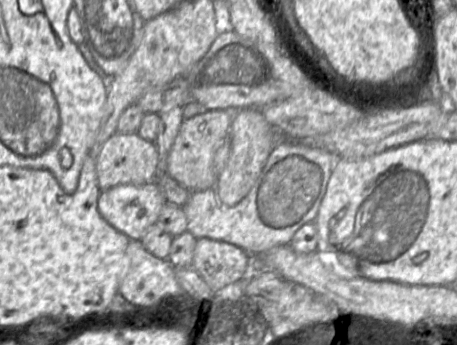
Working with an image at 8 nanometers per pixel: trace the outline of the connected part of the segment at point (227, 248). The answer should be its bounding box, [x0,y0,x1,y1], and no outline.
[192,237,249,292]

